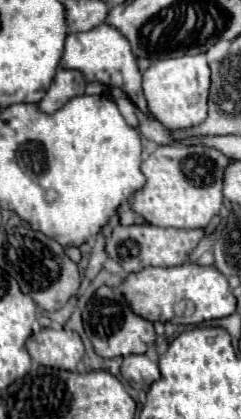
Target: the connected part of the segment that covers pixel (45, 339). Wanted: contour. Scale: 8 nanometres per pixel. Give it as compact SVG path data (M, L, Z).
M42 328L38 334L30 336L28 350L32 358L50 368L76 370L84 356L84 344L74 330L54 330Z

